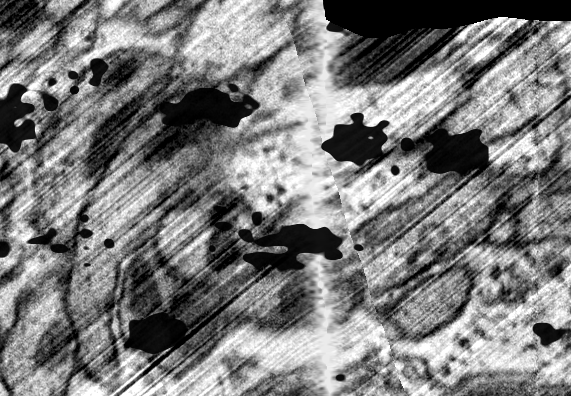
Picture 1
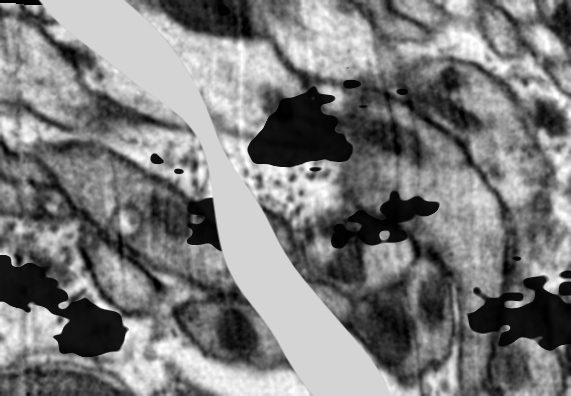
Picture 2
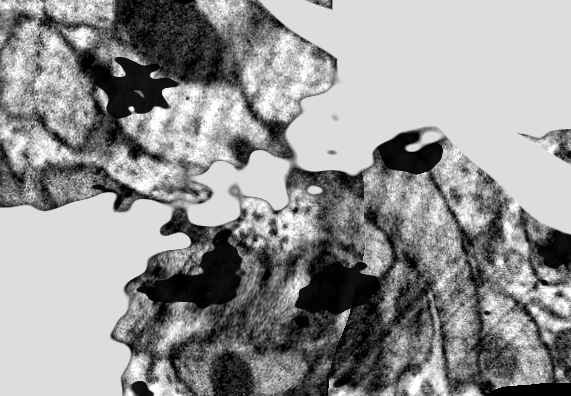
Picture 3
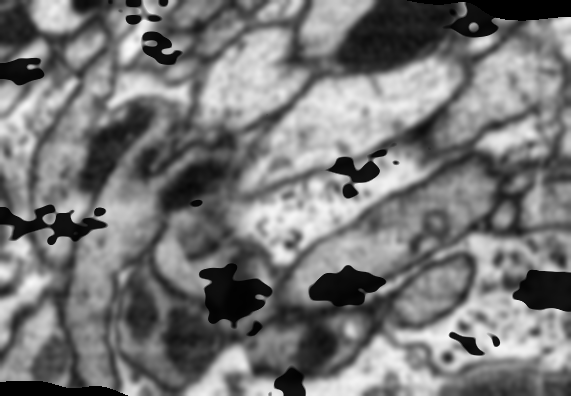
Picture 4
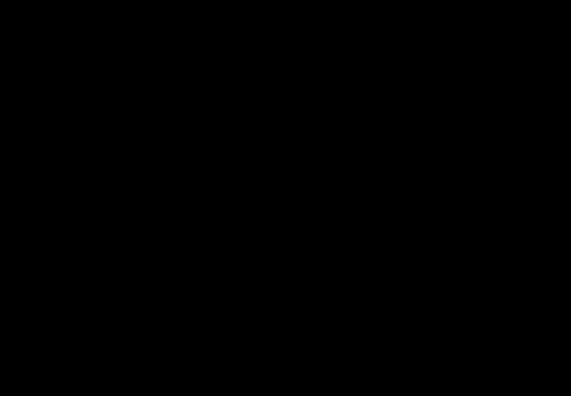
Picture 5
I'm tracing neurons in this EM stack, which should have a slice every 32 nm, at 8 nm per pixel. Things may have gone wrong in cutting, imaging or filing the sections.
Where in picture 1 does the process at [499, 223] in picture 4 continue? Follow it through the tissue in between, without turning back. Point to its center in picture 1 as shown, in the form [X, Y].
[501, 231]

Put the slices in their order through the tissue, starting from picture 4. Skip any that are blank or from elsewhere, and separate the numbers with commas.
4, 1, 2, 3

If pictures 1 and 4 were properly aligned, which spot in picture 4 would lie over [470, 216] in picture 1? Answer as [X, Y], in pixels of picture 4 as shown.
[473, 202]

